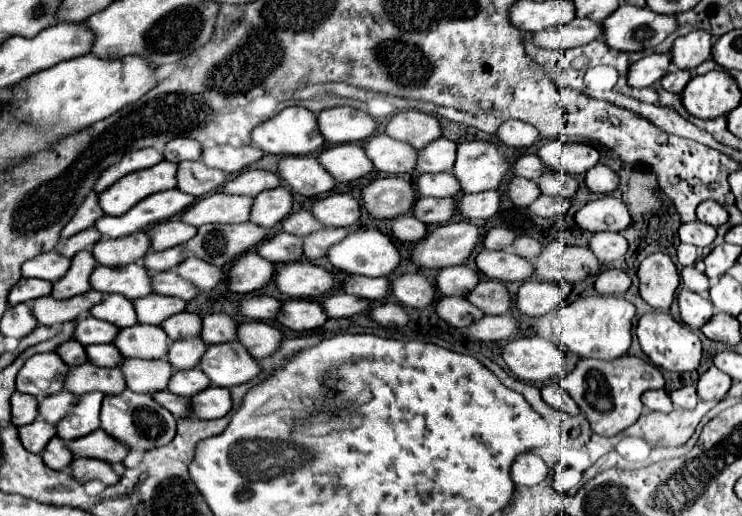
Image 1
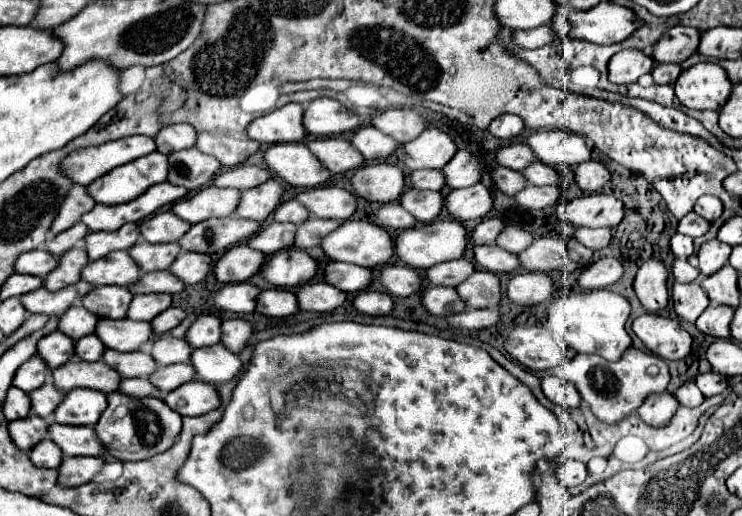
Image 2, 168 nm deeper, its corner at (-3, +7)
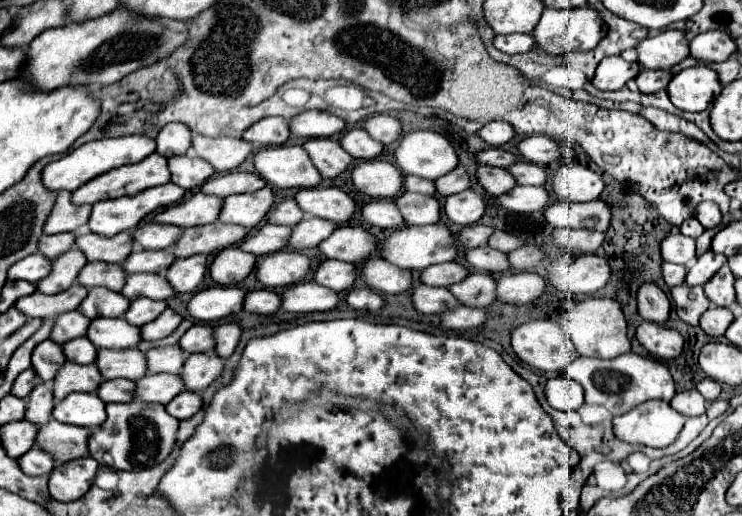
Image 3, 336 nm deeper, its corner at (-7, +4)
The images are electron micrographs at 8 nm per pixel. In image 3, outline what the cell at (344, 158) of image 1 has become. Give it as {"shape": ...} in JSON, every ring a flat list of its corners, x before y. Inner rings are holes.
{"shape":[[314,138,308,140,304,148,324,178,336,178,354,162,354,158,334,138]]}

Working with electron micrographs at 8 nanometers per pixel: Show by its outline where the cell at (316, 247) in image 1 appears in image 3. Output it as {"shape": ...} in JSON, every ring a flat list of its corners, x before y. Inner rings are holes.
{"shape":[[306,218,300,224,292,228,290,236,290,248,294,250,304,250,304,248,316,248,330,232,334,232,336,224,330,220,316,220,316,218]]}

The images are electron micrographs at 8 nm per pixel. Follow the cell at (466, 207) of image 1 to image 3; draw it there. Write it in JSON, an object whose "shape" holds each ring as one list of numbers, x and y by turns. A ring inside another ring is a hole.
{"shape":[[468,188,468,190,460,192,460,194,448,196,444,212,446,212,450,222,460,224,460,226,470,226,470,224,478,222,484,216,486,202,476,190]]}

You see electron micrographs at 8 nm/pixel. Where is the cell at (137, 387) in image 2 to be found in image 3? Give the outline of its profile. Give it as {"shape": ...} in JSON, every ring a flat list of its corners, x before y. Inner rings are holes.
{"shape":[[106,380,100,388,98,388,98,396,110,404,110,402,130,402,134,400,134,392,136,392,136,384,132,380]]}

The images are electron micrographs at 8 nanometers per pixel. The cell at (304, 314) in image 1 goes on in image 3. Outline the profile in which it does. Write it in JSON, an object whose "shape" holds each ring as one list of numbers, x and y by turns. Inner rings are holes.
{"shape":[[254,290,246,294,244,310,254,314,274,314,280,310,280,296,272,290]]}

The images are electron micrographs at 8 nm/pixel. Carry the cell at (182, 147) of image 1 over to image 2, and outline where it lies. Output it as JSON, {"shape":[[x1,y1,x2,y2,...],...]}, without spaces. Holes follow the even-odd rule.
{"shape":[[176,123,176,125,166,125,162,131,154,137,158,149,190,149,196,143,196,131,188,123]]}

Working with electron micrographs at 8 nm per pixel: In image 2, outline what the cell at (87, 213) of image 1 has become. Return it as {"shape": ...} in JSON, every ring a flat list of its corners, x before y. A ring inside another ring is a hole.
{"shape":[[72,185,68,195,64,197,64,203,60,205,60,211,58,211,54,223,50,225,50,233,58,235,58,233,70,229,94,205,96,205,96,201,86,193,86,189,82,185]]}

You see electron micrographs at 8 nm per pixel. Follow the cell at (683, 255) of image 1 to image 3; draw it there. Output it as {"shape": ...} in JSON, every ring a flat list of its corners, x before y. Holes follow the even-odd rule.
{"shape":[[682,234,668,236,660,248,664,262,672,262,672,264,688,264,696,256,694,240]]}

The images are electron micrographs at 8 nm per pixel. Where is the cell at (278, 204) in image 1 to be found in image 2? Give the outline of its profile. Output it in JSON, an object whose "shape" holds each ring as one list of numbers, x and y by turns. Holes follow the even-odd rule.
{"shape":[[268,179,266,183,240,191,240,203,234,211,236,217,246,217,252,221,264,221,280,203,282,185,276,179],[246,213,246,215,242,215]]}

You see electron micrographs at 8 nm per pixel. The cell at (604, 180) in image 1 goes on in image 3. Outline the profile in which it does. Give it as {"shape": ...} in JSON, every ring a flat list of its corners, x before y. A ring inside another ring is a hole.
{"shape":[[564,164,554,176,554,190,560,200,588,202,604,190,602,176,582,164]]}

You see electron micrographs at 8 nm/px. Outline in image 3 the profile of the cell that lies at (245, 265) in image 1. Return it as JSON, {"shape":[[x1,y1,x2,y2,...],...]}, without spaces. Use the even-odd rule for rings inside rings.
{"shape":[[224,248,214,258,210,266,210,274,214,282,228,286,228,284,242,282,252,272,254,264,256,264,256,256,250,256,240,248]]}

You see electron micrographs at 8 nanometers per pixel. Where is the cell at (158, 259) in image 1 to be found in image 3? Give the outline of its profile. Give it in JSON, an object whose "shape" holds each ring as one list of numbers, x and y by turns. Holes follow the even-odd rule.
{"shape":[[134,250,124,262,124,270,128,274,142,272,142,270,164,274,166,268,170,268,170,264,174,260,176,260,176,256,170,250,138,250,138,252]]}

